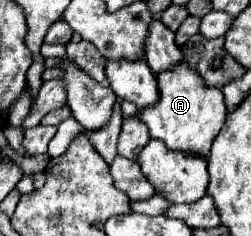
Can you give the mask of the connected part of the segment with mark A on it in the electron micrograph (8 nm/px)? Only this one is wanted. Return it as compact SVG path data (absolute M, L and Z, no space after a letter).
M180 61L178 67L170 67L170 71L156 73L156 81L160 99L152 107L144 107L142 111L138 111L138 119L144 121L150 129L150 135L164 141L168 149L208 157L212 141L216 139L226 119L222 91L208 87L186 61Z

